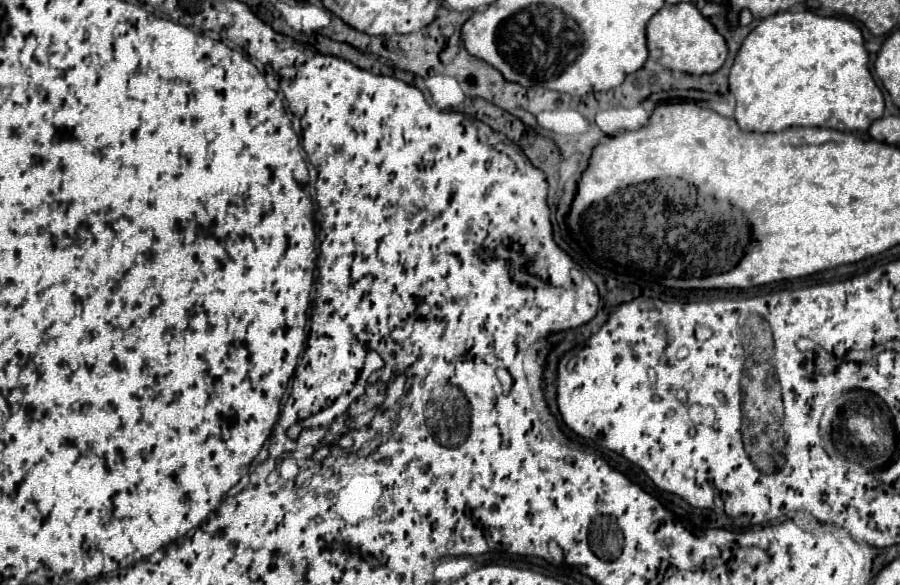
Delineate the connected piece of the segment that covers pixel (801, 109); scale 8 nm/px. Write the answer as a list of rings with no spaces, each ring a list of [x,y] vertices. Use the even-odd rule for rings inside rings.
[[[810,9],[782,11],[760,21],[744,39],[730,69],[730,91],[736,97],[734,119],[742,131],[782,131],[788,127],[828,127],[866,131],[884,115],[884,95],[868,69],[869,55],[860,27],[850,19],[820,16]]]

